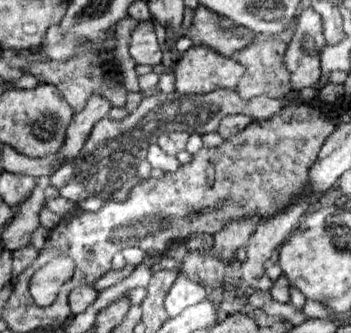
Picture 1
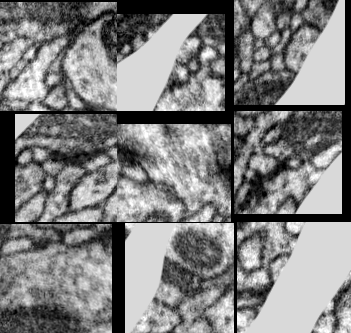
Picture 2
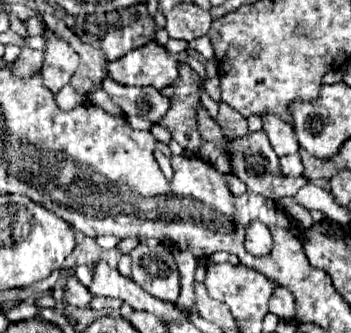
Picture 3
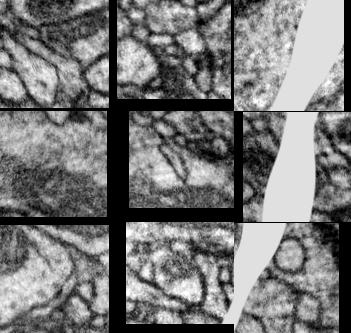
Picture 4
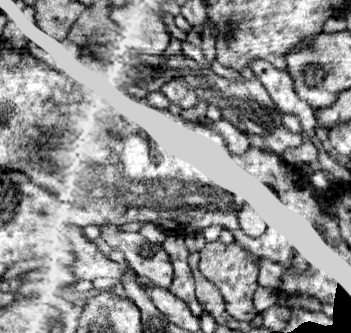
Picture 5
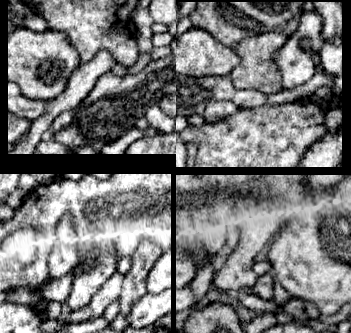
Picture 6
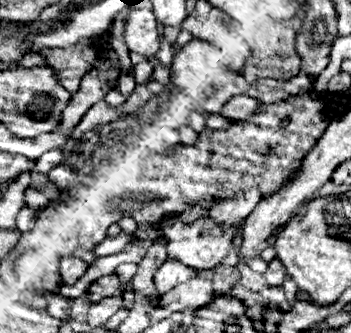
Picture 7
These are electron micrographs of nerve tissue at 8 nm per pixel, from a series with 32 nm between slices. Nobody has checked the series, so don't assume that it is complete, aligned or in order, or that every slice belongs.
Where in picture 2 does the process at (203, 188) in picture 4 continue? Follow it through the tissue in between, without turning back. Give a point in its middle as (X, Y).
(52, 300)

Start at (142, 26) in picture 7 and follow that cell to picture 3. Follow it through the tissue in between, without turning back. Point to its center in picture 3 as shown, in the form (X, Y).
(201, 47)

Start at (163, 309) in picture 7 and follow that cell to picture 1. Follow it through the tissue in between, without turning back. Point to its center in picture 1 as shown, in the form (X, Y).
(204, 315)

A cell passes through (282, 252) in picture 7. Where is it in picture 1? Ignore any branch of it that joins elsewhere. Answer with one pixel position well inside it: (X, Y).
(337, 254)

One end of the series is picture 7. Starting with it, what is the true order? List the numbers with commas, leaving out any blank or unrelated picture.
7, 1, 6, 2, 5, 4, 3

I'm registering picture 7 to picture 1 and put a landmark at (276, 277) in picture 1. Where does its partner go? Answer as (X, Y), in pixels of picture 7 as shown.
(269, 262)

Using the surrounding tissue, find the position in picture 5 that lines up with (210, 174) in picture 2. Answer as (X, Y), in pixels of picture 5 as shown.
(252, 29)

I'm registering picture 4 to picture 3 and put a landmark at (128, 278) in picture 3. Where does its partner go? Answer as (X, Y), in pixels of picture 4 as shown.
(149, 281)

